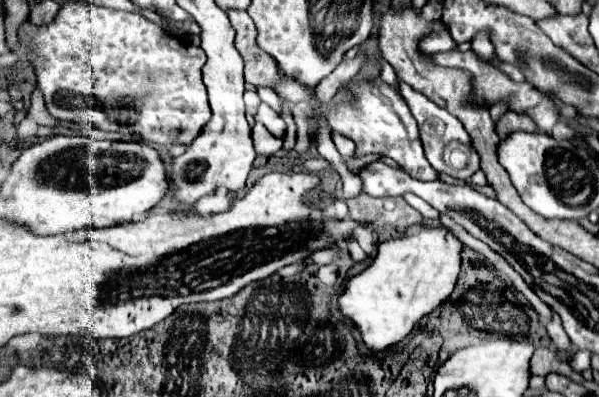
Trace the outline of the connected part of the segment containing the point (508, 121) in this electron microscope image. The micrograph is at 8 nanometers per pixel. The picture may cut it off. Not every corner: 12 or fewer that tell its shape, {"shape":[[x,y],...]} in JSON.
{"shape":[[507,111],[497,127],[501,139],[511,131],[537,133],[537,125],[525,117]]}

